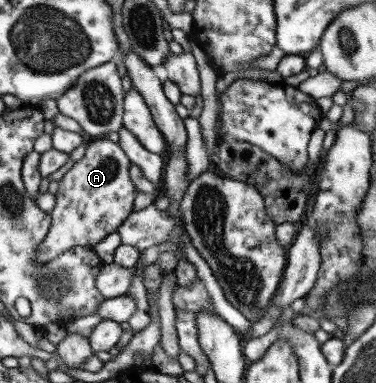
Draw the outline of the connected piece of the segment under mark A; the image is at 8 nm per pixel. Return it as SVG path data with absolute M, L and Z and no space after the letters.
M88 139L81 159L62 175L54 194L48 232L37 245L33 260L49 262L75 245L94 246L105 235L116 232L121 222L132 212L136 194L129 179L129 158L109 139Z

